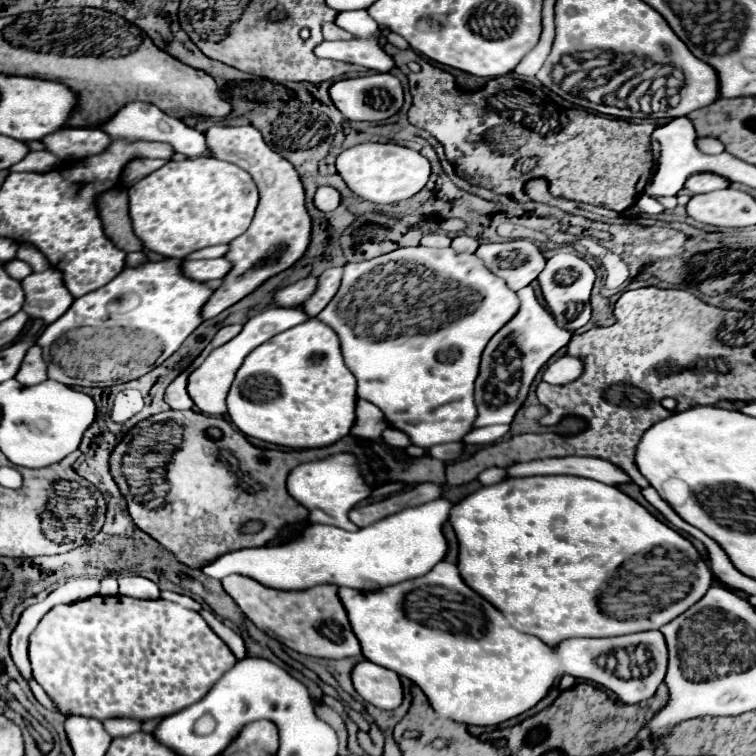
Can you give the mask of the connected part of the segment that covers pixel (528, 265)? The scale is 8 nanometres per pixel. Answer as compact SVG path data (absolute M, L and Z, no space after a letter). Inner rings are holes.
M528 239L480 245L476 255L494 275L502 277L512 291L530 285L546 265L540 249Z

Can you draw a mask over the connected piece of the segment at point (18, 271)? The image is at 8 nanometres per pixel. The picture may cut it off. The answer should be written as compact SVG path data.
M12 259L10 263L6 263L6 273L8 273L10 277L22 281L26 275L32 273L32 269L30 269L28 263L24 263L24 261L20 261L20 259Z

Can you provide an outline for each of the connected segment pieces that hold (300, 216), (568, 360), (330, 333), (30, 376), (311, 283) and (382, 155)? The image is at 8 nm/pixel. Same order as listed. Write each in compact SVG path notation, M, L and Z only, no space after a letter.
M252 125L246 127L210 127L206 133L208 151L212 157L234 163L248 171L254 177L254 183L260 191L260 203L254 215L252 225L246 233L236 237L224 255L232 263L232 271L222 279L222 285L212 293L212 297L202 307L202 319L212 319L230 305L238 303L244 295L252 293L258 285L262 285L268 277L288 269L294 265L306 251L310 243L310 215L304 207L304 187L302 181L282 155L272 151L258 129Z
M562 355L558 361L554 361L546 367L542 379L552 385L564 385L564 383L578 379L580 373L582 373L582 361L574 359L570 355Z
M310 317L256 347L236 373L226 401L232 423L246 437L292 449L328 447L346 437L356 419L356 379L344 365L336 331Z
M32 345L20 365L20 371L14 377L22 385L38 385L46 381L46 363L42 361L42 349L38 345Z
M310 275L306 279L300 279L300 281L292 283L292 285L286 285L282 289L278 289L276 295L274 295L274 303L278 307L298 309L298 307L302 307L314 295L316 289L318 289L318 277Z
M362 143L342 151L336 159L338 175L350 191L372 203L396 203L416 195L430 177L430 163L418 151L396 143Z

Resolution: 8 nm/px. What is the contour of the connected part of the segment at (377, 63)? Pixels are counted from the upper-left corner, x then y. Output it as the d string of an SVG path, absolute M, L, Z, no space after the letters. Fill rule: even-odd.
M366 9L338 13L334 23L338 27L342 27L344 31L352 33L354 39L350 39L350 41L322 41L314 49L314 53L318 57L362 65L366 69L380 71L380 73L386 73L394 67L392 57L388 57L380 49L380 45L374 37L378 31L378 23L368 15Z

